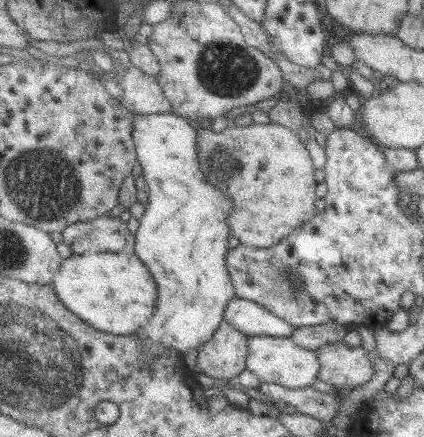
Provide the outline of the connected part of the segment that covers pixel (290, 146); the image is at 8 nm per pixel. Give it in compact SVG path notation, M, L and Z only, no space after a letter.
M273 121L268 124L256 124L252 123L249 126L233 126L229 124L222 132L212 131L207 128L199 128L199 144L198 144L198 156L199 163L205 174L205 179L211 183L211 185L217 185L225 195L229 195L234 201L233 215L229 217L230 230L235 238L240 240L241 244L247 244L256 248L270 248L277 245L284 237L287 237L291 232L296 231L297 227L303 227L305 222L311 221L311 215L317 215L317 207L315 207L315 197L317 197L317 181L315 181L315 169L314 159L307 149L307 146L301 142L301 138L297 132L289 127L285 127L279 123Z

